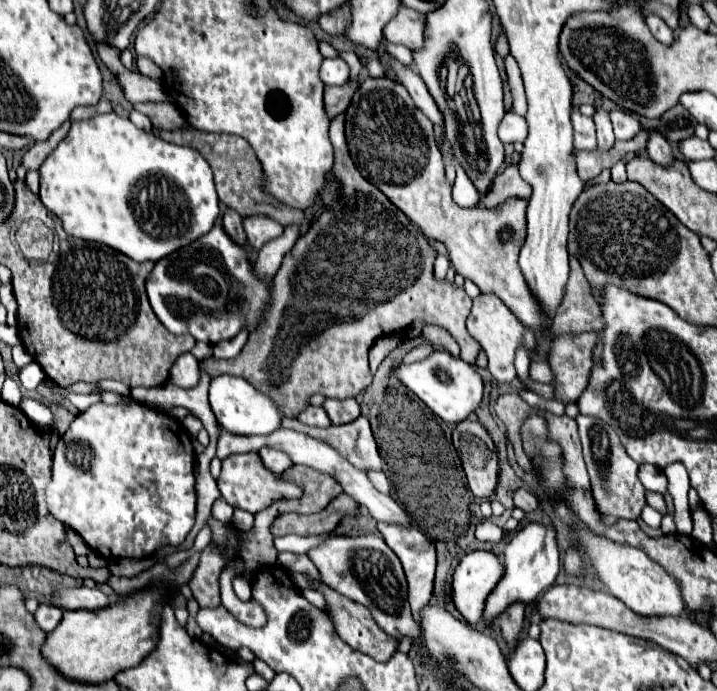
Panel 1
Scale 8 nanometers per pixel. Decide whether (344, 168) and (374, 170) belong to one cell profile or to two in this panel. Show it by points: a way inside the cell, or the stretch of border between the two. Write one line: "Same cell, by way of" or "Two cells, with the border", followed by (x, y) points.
Two cells, with the border (345, 129), (350, 156), (356, 168), (358, 168), (360, 174), (368, 182), (371, 182), (378, 190), (381, 190), (390, 199), (390, 202), (395, 204)

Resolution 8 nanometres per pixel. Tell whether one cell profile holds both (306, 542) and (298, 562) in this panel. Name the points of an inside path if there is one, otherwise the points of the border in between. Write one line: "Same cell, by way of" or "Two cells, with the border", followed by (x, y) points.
Two cells, with the border (278, 552), (288, 551), (294, 552), (294, 554), (307, 554)

